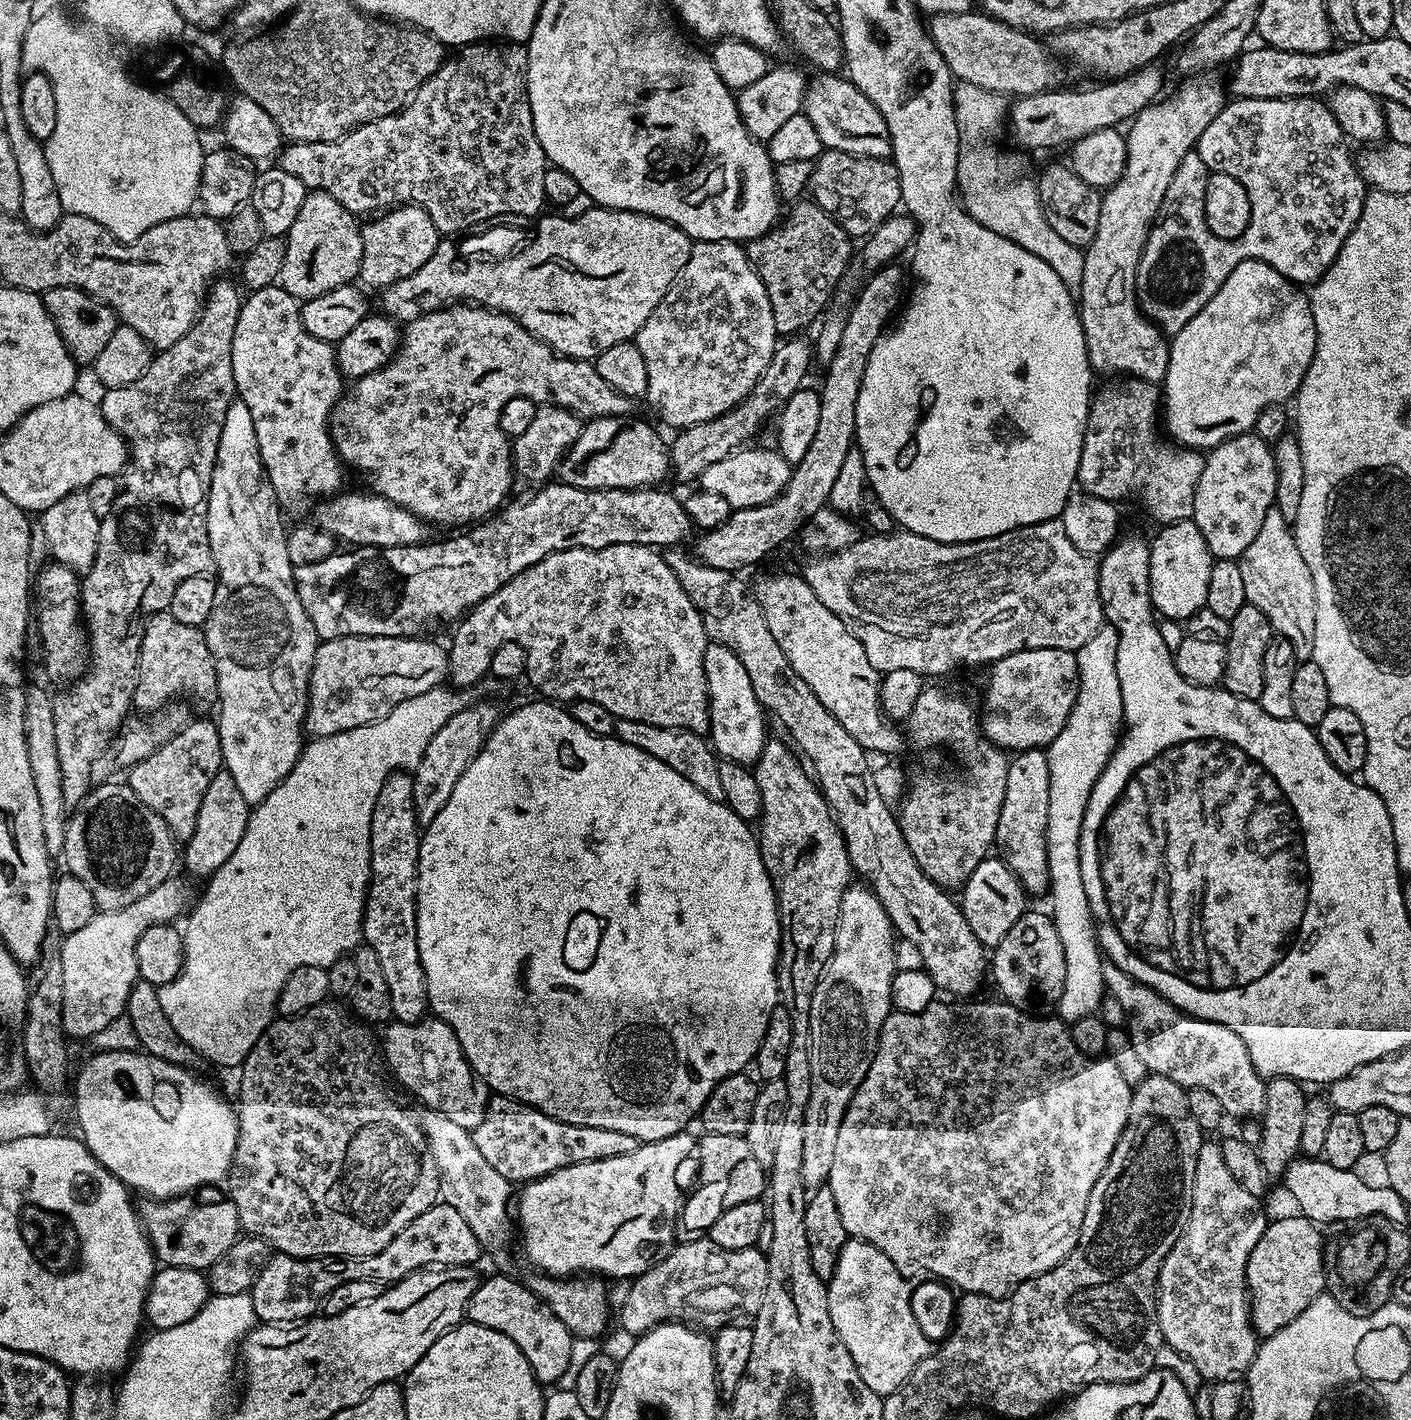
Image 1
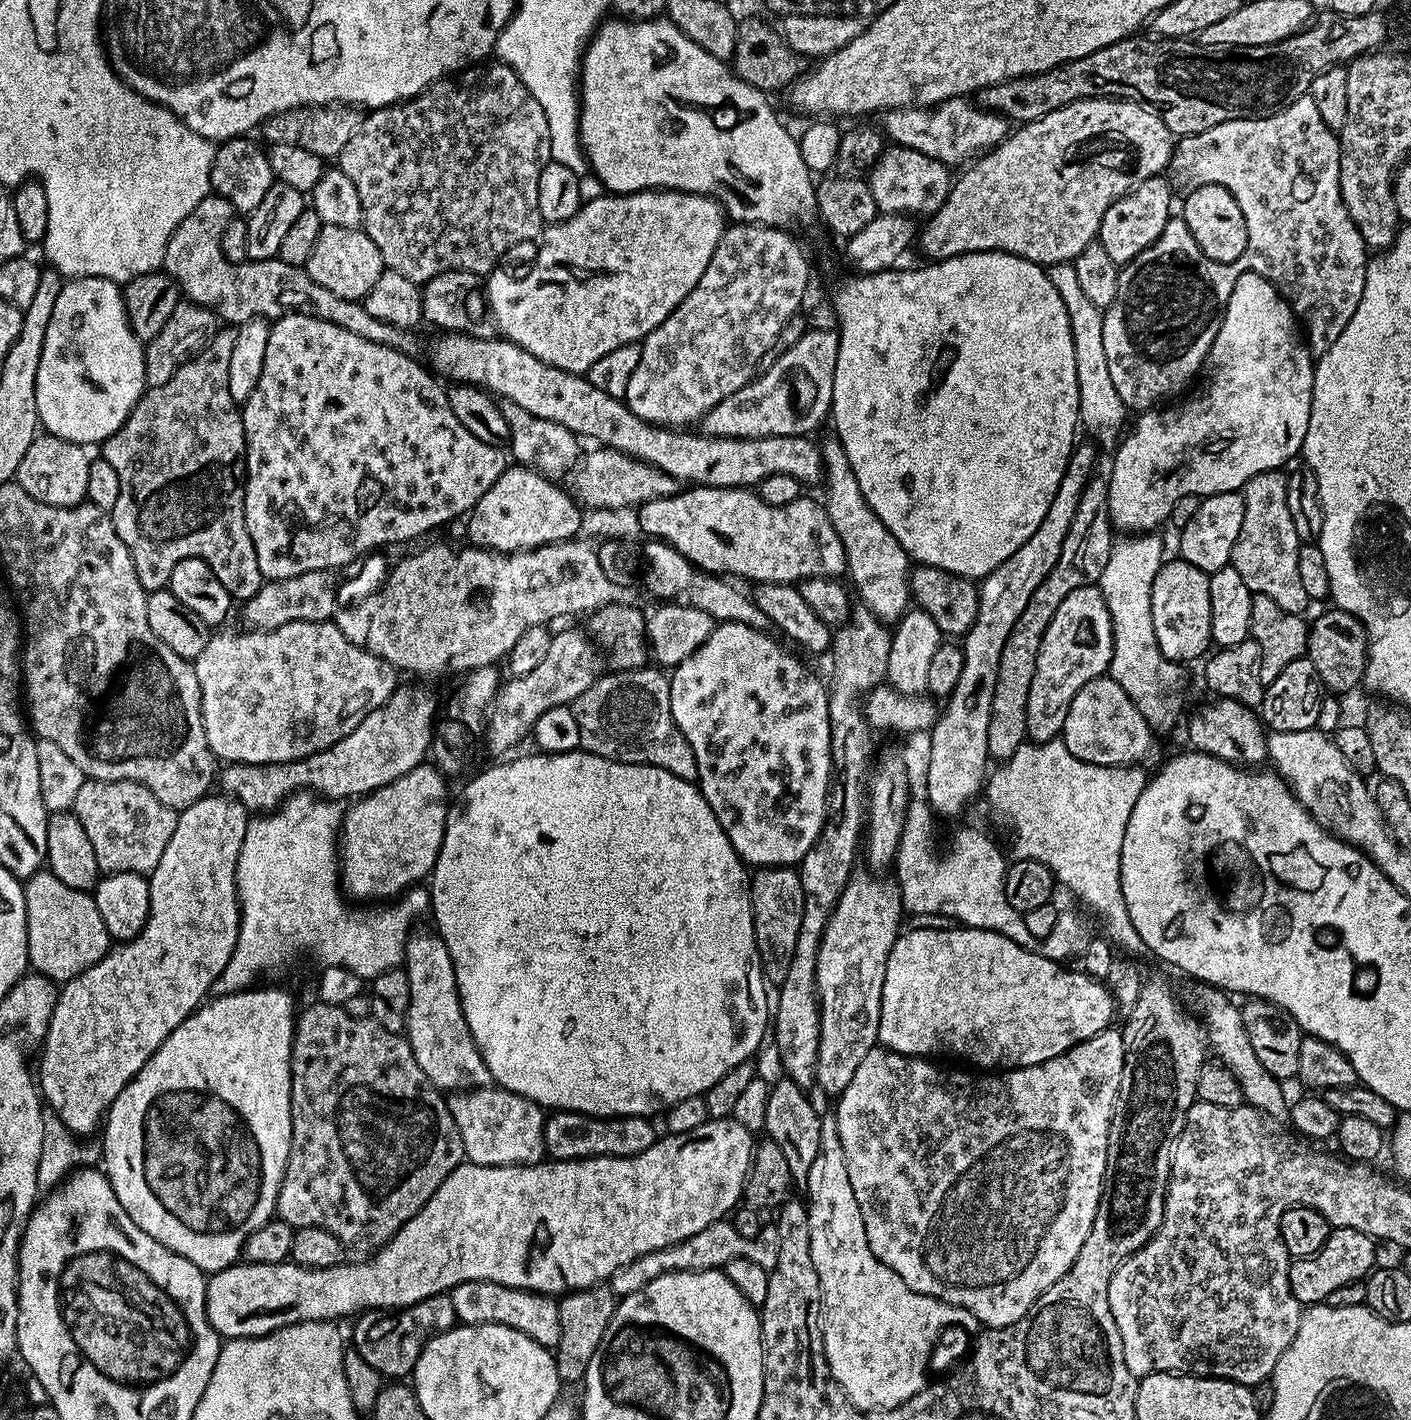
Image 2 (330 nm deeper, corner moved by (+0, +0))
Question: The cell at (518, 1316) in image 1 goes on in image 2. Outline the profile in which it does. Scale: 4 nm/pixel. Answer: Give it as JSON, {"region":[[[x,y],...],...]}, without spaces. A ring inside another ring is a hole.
{"region":[[[462,1282],[451,1289],[454,1314],[460,1324],[501,1324],[510,1326],[526,1338],[538,1342],[542,1347],[554,1350],[558,1338],[562,1338],[562,1325],[558,1323],[558,1303],[551,1295],[528,1292],[525,1288],[511,1288],[494,1282]]]}

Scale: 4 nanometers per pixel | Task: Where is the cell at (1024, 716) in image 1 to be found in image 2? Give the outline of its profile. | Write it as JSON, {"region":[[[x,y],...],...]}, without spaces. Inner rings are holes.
{"region":[[[1105,674],[1086,682],[1086,686],[1082,686],[1078,694],[1074,694],[1074,702],[1070,702],[1070,710],[1066,714],[1062,747],[1065,752],[1074,754],[1074,758],[1082,762],[1102,766],[1140,766],[1152,752],[1152,736],[1153,728],[1148,725],[1146,718],[1142,718],[1130,694],[1126,694],[1126,690],[1122,690],[1122,686],[1118,686],[1118,682],[1114,682],[1111,675]]]}

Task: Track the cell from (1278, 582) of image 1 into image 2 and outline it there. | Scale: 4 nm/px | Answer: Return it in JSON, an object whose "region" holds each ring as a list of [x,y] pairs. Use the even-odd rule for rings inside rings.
{"region":[[[1283,471],[1259,472],[1245,482],[1244,517],[1238,542],[1234,542],[1231,567],[1242,574],[1242,582],[1254,594],[1266,594],[1282,606],[1301,614],[1307,613],[1310,599],[1298,574],[1298,554],[1302,541],[1294,530],[1294,518],[1290,518],[1290,502],[1286,502],[1288,477]]]}

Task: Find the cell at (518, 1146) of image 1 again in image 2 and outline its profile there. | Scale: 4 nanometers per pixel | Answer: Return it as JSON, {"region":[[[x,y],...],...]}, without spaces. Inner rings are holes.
{"region":[[[553,1111],[544,1122],[544,1150],[553,1160],[588,1160],[592,1156],[633,1156],[650,1150],[658,1138],[646,1116],[587,1116],[581,1112]]]}

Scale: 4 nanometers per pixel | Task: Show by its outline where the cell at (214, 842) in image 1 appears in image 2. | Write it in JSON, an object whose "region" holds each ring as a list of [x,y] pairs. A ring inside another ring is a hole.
{"region":[[[209,794],[203,796],[194,806],[183,809],[177,815],[174,834],[170,834],[170,842],[166,842],[166,850],[162,850],[162,862],[150,874],[148,885],[150,886],[150,910],[148,921],[143,930],[132,940],[117,943],[107,954],[94,966],[90,966],[82,974],[67,981],[59,989],[56,997],[56,1005],[50,1014],[50,1022],[45,1030],[42,1043],[44,1049],[40,1052],[40,1076],[38,1072],[38,1091],[43,1103],[48,1104],[51,1111],[61,1122],[69,1128],[77,1137],[88,1138],[92,1131],[101,1127],[105,1119],[108,1107],[122,1094],[124,1087],[131,1082],[146,1066],[153,1054],[166,1042],[166,1038],[177,1028],[178,1025],[188,1016],[191,1016],[201,1004],[205,1003],[209,995],[212,983],[226,970],[226,962],[230,962],[230,954],[234,954],[234,946],[238,942],[240,933],[240,899],[236,893],[236,867],[238,866],[238,854],[242,850],[242,838],[246,838],[250,813],[243,808],[233,797],[223,794]]]}

